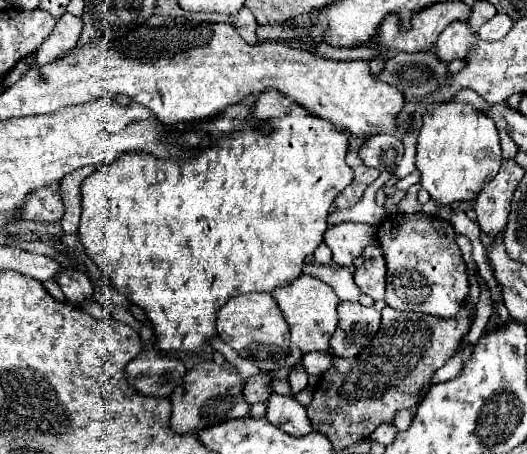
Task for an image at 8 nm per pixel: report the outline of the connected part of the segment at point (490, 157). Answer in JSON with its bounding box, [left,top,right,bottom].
[416,102,502,204]

